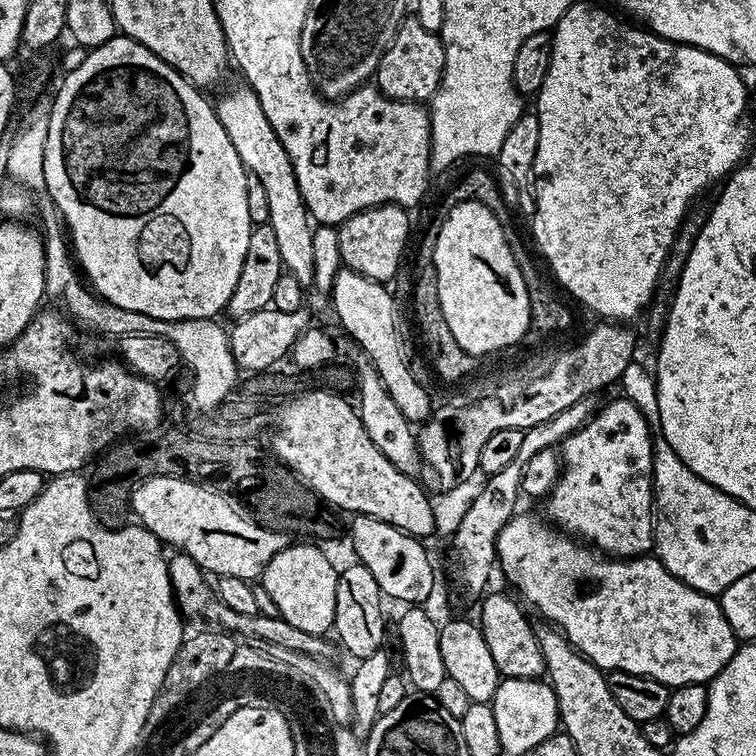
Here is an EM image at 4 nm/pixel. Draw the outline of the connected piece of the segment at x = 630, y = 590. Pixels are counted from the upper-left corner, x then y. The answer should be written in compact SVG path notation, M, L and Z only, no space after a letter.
M521 514L513 516L497 535L496 558L497 561L500 562L509 560L509 562L512 563L508 568L508 572L512 575L513 586L520 591L520 593L518 593L519 599L523 601L529 609L537 608L537 610L544 615L541 617L543 617L547 623L559 628L560 631L563 632L564 637L566 637L588 661L592 664L597 664L602 670L615 670L617 672L629 672L635 676L646 676L649 680L657 680L658 682L667 684L669 689L681 688L687 684L707 685L722 671L726 666L726 662L730 662L730 658L736 653L738 641L736 635L732 632L730 622L726 622L726 618L722 614L719 599L707 596L704 592L694 590L690 586L686 586L678 578L674 578L674 574L667 572L667 570L664 569L664 563L655 555L649 554L646 556L633 556L631 558L609 558L607 555L597 551L595 547L589 546L587 543L563 533L555 527L549 526L543 519L541 520L542 521L535 520L532 516L521 516Z

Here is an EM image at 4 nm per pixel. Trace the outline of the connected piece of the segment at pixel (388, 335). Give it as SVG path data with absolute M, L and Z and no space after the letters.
M341 270L334 278L330 293L332 308L336 311L341 326L364 351L361 353L376 367L376 373L386 386L390 398L394 398L398 410L406 414L410 421L424 422L429 418L430 409L433 407L432 400L404 357L404 348L400 345L399 334L396 333L396 300L384 288L387 287L381 281L371 280L357 272Z

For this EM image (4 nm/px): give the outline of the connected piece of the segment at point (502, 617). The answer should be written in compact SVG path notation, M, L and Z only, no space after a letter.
M489 591L479 601L481 604L478 623L482 638L486 638L486 646L494 658L494 666L498 666L500 675L504 678L535 680L543 677L545 675L544 659L542 650L538 646L533 621L528 621L529 613L522 607L519 599L511 600L504 592L491 592Z

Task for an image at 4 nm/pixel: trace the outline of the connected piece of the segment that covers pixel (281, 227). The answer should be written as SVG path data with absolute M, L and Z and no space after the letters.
M236 88L220 101L215 101L214 107L216 117L222 122L222 130L226 130L226 138L230 138L234 150L238 150L245 172L258 178L266 189L266 202L270 205L268 225L274 230L287 275L293 276L302 286L311 285L314 278L314 224L304 205L286 146L282 146L278 134L274 134L274 126L270 126L270 118L266 118L262 102L258 102L252 88Z

